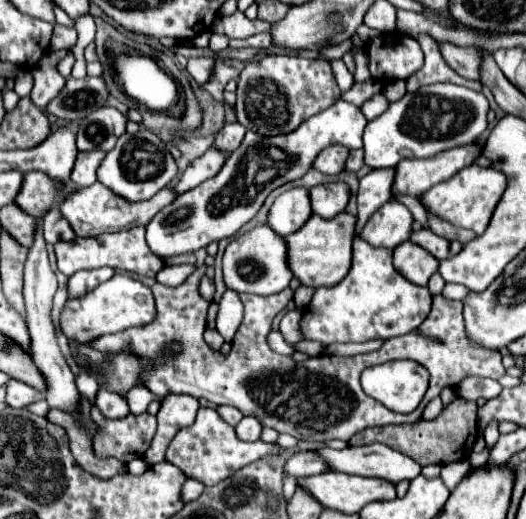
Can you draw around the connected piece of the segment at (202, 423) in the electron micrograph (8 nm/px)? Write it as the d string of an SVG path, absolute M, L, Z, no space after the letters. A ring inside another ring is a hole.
M199 407L197 419L193 425L183 427L175 439L171 441L165 459L171 461L173 465L177 465L187 477L199 479L201 483L215 485L227 477L231 477L235 471L239 471L241 467L249 465L251 461L265 457L265 455L279 455L287 451L285 447L281 447L279 443L265 443L265 441L239 441L239 437L235 437L235 429L231 425L227 425L219 413L211 407Z

